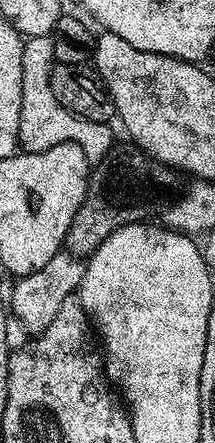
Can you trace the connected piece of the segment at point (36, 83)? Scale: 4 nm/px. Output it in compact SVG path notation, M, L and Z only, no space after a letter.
M27 37L22 46L22 98L20 99L20 127L18 144L27 153L39 153L56 147L56 143L71 141L84 151L87 161L97 163L107 156L113 143L110 125L100 121L89 121L87 117L68 111L56 99L50 86L50 71L54 68L54 38Z

